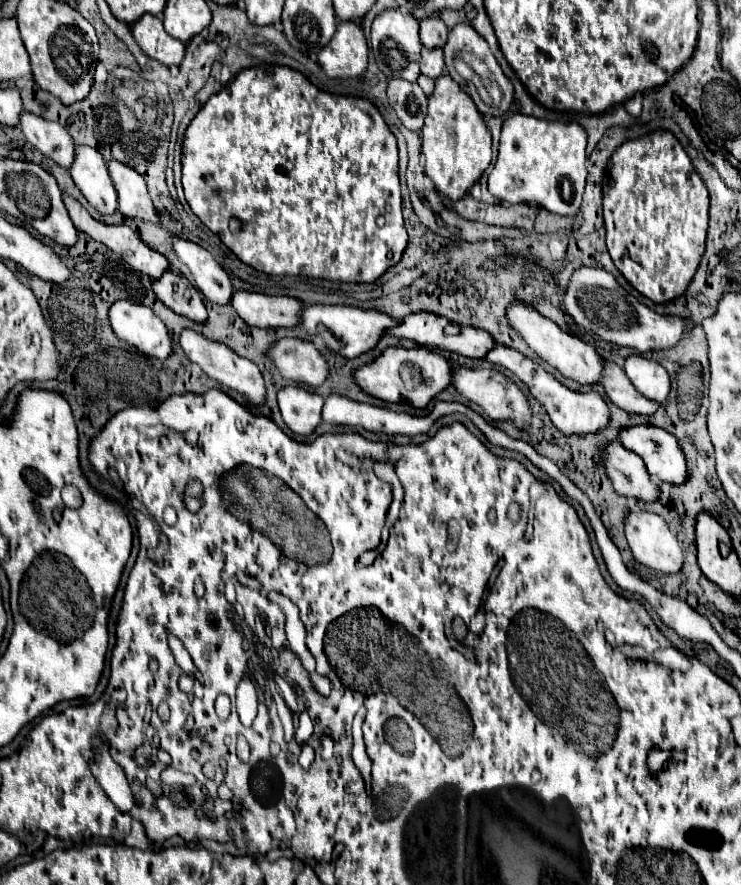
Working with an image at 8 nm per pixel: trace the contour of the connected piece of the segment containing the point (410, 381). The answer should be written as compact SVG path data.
M388 347L372 363L362 365L352 373L354 383L370 397L386 403L410 403L414 407L426 407L450 381L450 365L444 357L426 347Z

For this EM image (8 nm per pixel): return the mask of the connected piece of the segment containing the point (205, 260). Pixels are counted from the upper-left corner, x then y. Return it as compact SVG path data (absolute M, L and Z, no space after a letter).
M172 235L172 247L174 247L178 259L192 271L194 281L206 299L210 299L212 303L218 303L218 305L230 303L234 287L230 283L226 271L216 263L216 259L204 247L196 245L180 235Z

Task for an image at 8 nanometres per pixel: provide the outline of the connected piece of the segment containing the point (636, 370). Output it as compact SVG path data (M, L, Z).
M632 355L624 363L624 371L632 385L648 399L656 403L664 403L670 391L670 377L666 369L654 361L646 359L642 355Z

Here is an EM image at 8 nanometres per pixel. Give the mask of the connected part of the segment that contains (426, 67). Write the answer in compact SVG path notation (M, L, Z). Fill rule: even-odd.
M422 49L422 59L420 59L420 71L432 79L438 79L444 75L444 55L442 49Z

